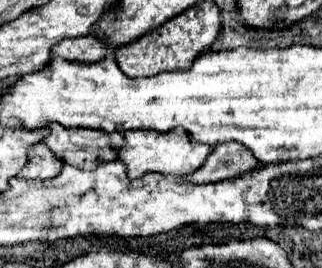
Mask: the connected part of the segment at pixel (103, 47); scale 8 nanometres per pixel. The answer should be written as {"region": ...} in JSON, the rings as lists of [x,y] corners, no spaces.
{"region":[[[76,37],[76,39],[64,39],[60,45],[52,49],[52,57],[64,57],[68,61],[80,61],[80,63],[96,63],[108,55],[108,43],[98,37]]]}

